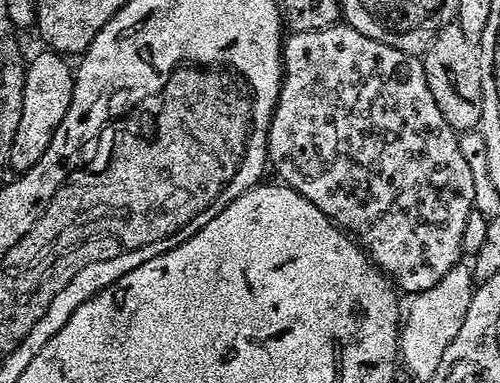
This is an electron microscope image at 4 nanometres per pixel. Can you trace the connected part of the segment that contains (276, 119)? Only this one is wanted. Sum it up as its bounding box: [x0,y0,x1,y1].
[266,25,474,293]

